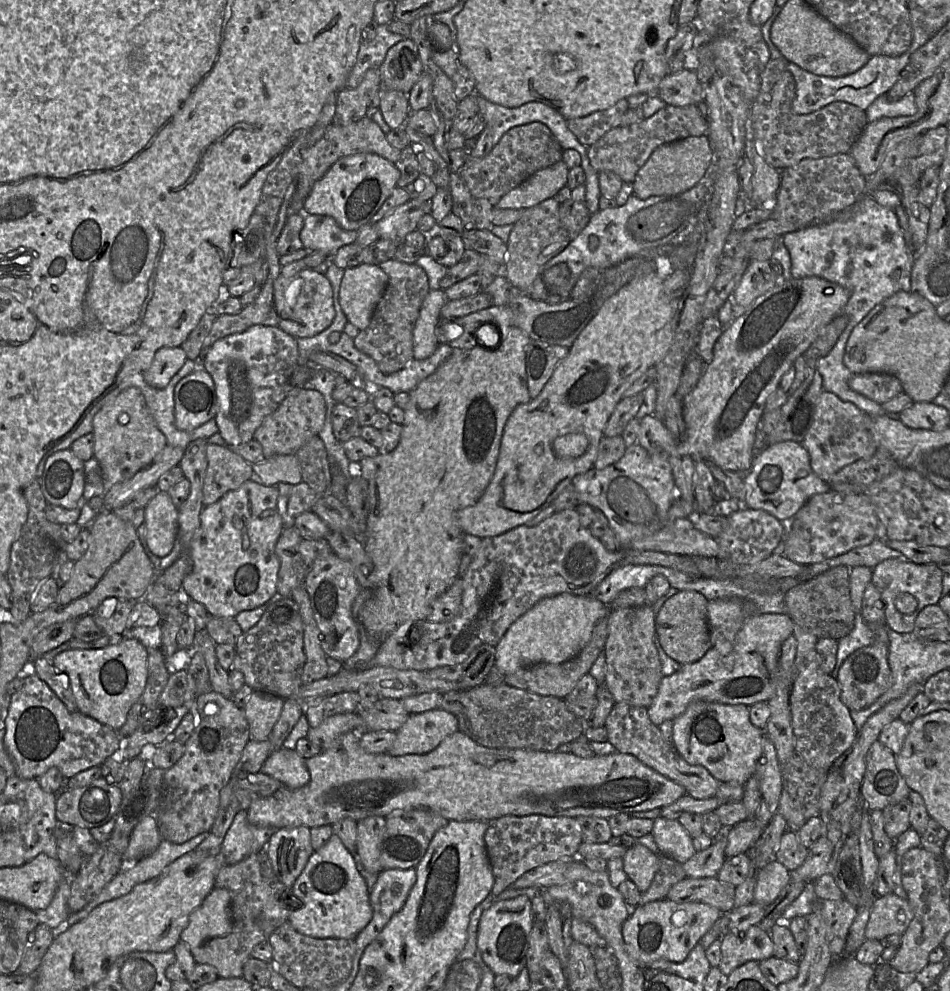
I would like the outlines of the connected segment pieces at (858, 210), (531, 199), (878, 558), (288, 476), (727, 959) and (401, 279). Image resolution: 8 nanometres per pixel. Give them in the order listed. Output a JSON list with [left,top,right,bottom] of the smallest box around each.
[[782,195,917,418],[495,160,569,209],[799,539,906,581],[253,455,302,486],[718,925,774,975],[354,259,430,375]]

